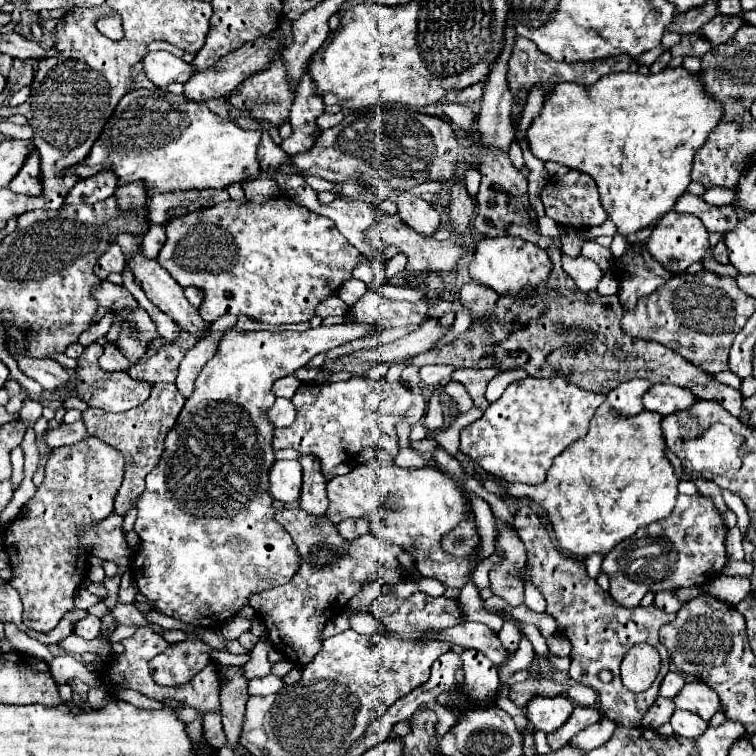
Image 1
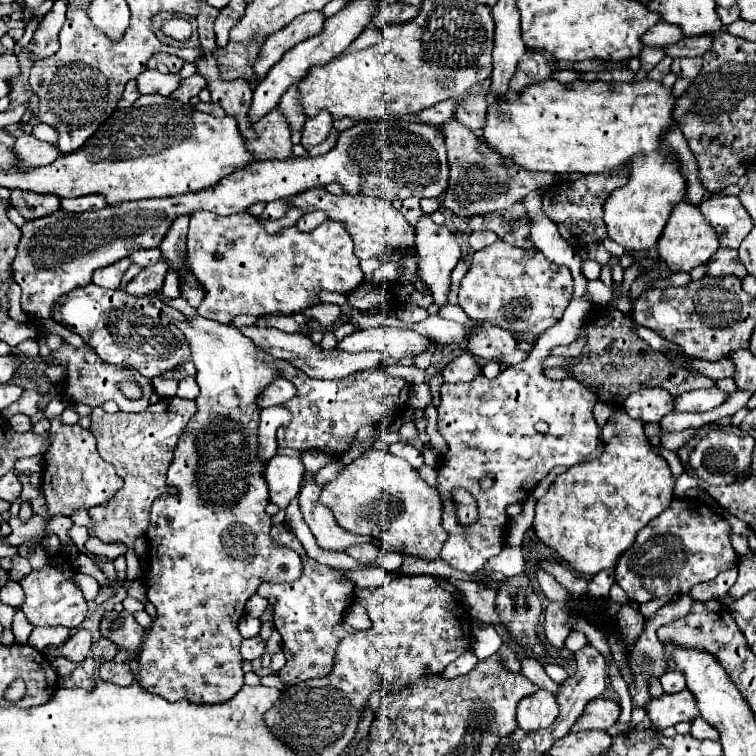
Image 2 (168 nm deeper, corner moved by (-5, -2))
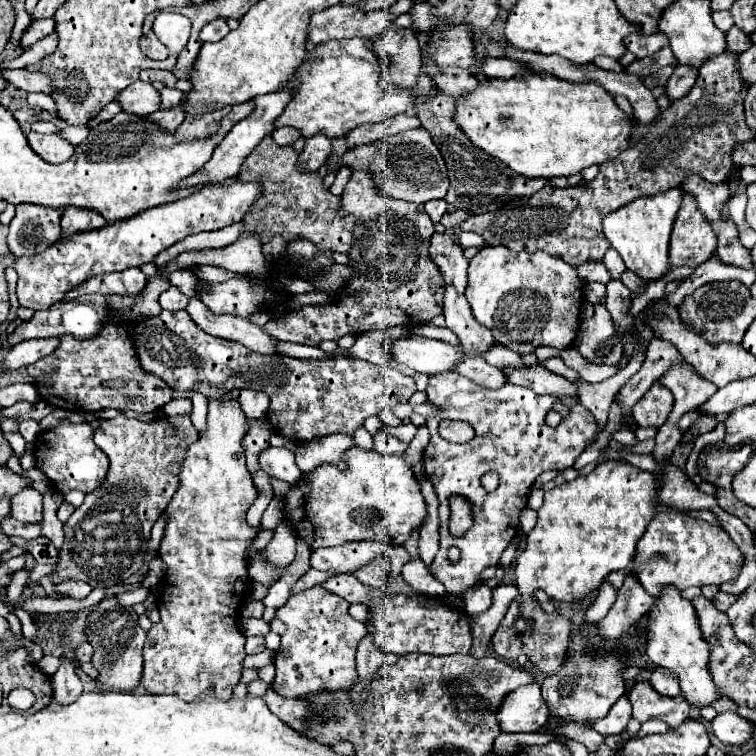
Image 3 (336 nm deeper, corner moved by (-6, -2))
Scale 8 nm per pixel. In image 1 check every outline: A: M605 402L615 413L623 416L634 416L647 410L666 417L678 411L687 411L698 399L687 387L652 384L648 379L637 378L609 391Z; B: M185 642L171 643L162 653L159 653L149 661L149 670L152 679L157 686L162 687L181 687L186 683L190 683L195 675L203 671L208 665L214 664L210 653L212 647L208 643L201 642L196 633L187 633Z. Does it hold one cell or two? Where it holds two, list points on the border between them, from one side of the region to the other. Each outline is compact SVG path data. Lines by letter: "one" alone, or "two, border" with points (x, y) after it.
A: two, border (652, 384), (640, 399), (645, 409)
B: one

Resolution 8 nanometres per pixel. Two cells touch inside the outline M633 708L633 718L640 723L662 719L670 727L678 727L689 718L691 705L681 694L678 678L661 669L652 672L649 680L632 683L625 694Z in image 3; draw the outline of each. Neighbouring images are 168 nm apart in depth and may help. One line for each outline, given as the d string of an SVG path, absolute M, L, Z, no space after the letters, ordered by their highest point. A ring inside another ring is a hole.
M659 669L652 672L649 682L660 695L665 697L681 695L681 687L678 678L674 674Z
M649 680L632 683L625 694L633 708L633 718L640 723L651 719L662 719L670 727L678 727L689 718L691 705L682 694L677 697L665 697L652 688Z

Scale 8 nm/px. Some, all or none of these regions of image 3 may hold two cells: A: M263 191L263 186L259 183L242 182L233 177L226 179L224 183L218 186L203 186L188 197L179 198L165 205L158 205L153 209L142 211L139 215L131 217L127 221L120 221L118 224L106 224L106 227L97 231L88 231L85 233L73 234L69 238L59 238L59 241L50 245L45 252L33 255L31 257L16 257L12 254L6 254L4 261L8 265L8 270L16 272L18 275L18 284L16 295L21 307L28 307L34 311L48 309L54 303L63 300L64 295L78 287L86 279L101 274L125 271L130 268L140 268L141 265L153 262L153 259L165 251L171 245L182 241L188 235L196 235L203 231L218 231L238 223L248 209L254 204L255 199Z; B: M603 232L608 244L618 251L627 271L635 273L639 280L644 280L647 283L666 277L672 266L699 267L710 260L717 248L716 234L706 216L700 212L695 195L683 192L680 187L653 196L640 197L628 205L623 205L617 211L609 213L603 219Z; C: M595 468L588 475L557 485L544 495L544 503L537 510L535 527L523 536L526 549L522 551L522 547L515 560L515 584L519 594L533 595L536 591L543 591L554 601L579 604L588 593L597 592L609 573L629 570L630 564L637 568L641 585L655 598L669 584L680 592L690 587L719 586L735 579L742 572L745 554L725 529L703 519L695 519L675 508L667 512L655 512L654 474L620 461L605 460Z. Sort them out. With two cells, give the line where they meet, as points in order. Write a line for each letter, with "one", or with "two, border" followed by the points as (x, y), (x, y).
A: one
B: two, border (683, 192), (673, 220), (668, 243), (668, 260), (671, 266)
C: two, border (655, 512), (637, 540), (636, 551), (632, 559), (633, 563)

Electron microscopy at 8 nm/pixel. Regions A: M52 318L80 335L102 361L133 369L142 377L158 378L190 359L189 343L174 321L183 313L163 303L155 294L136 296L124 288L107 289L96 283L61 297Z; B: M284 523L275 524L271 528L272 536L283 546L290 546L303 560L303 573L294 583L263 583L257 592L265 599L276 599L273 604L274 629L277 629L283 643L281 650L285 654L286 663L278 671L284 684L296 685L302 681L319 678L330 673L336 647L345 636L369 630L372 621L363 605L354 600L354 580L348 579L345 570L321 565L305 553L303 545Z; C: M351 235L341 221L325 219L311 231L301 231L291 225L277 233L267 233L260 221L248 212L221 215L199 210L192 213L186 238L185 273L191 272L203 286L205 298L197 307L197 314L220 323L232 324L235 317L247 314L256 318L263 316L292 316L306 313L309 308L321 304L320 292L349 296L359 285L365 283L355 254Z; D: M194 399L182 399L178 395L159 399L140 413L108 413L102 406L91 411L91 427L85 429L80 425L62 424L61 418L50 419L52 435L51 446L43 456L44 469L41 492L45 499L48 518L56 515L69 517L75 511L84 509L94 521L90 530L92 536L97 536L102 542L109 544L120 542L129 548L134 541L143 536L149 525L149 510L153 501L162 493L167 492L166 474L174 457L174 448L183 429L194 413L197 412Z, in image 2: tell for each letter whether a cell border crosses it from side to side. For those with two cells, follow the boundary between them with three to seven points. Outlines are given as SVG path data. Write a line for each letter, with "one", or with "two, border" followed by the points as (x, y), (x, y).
A: one
B: two, border (354, 602), (343, 613), (343, 620), (356, 631)
C: one
D: two, border (89, 428), (94, 436), (98, 454), (114, 468), (123, 483), (109, 500), (88, 512)

